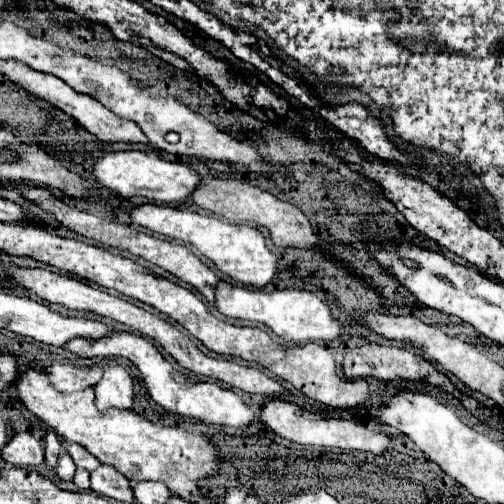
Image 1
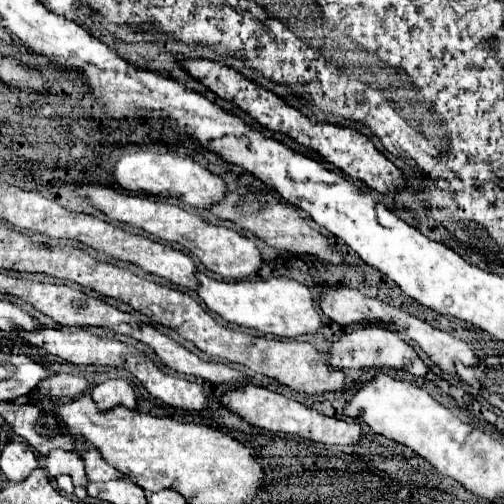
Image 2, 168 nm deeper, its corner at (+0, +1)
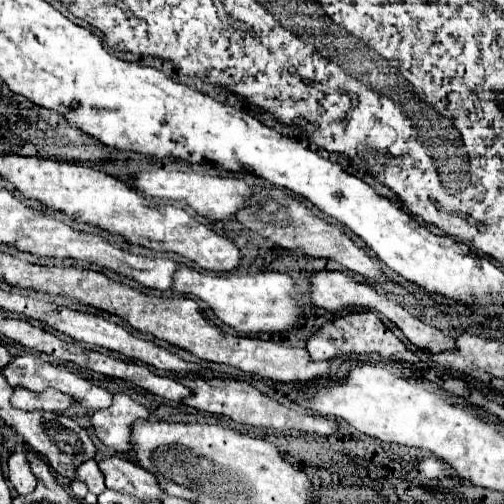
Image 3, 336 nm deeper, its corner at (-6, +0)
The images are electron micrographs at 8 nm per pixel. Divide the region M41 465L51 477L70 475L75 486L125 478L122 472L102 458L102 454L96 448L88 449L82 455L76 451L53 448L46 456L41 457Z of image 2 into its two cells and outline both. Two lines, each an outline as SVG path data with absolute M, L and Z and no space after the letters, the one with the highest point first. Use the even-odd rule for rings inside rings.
M53 448L46 456L41 457L41 465L51 477L67 474L72 477L73 485L89 485L85 478L85 465L76 451Z
M96 448L88 449L81 455L85 465L85 478L88 482L111 481L111 479L125 478L124 474L102 458Z

